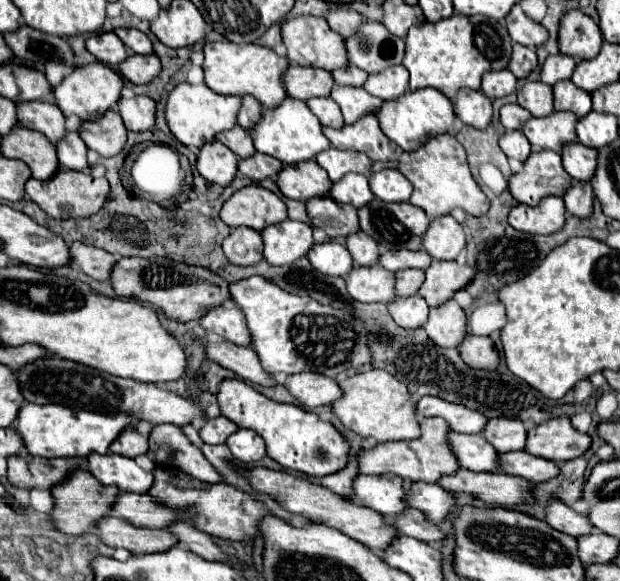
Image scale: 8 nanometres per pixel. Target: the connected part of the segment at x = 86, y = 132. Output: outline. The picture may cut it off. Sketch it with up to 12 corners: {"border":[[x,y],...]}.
{"border":[[116,110],[82,122],[78,134],[106,158],[126,144],[126,128]]}

